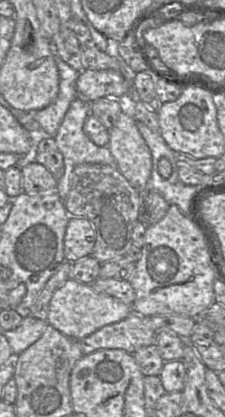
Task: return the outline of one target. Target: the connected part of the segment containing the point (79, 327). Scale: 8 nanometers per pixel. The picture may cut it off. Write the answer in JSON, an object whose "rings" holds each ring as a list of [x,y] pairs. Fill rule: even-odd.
{"rings":[[[68,278],[53,294],[46,322],[65,336],[79,341],[98,329],[135,314],[130,305],[96,292],[90,284]]]}

